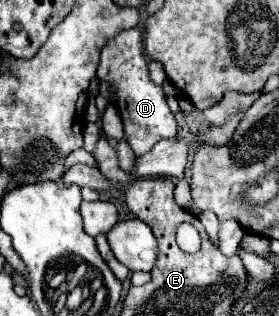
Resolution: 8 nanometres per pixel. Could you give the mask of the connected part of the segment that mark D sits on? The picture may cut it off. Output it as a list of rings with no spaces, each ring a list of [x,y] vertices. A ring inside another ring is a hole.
[[[130,28],[108,40],[100,54],[98,78],[108,80],[114,86],[112,102],[120,110],[124,122],[124,136],[128,136],[128,142],[134,152],[148,152],[156,142],[164,138],[176,138],[176,118],[166,104],[162,88],[156,86],[148,76],[146,58],[142,52],[142,34],[138,28]]]

